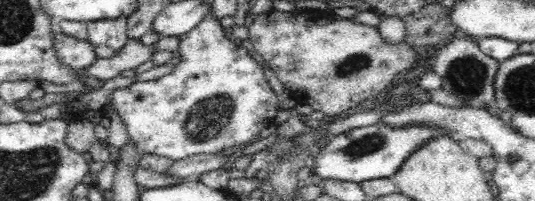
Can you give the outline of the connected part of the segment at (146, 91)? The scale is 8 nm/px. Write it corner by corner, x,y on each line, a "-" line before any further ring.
214,17
205,18
191,31
179,36
181,61
173,71
157,81
137,81
125,89
113,91
109,102
126,125
128,137
137,144
143,154
160,155
173,161
181,161
196,153
219,153
223,149
247,143
259,135
264,127
273,125
279,111
279,101
271,89
261,65
241,45
235,45
225,37
221,23

